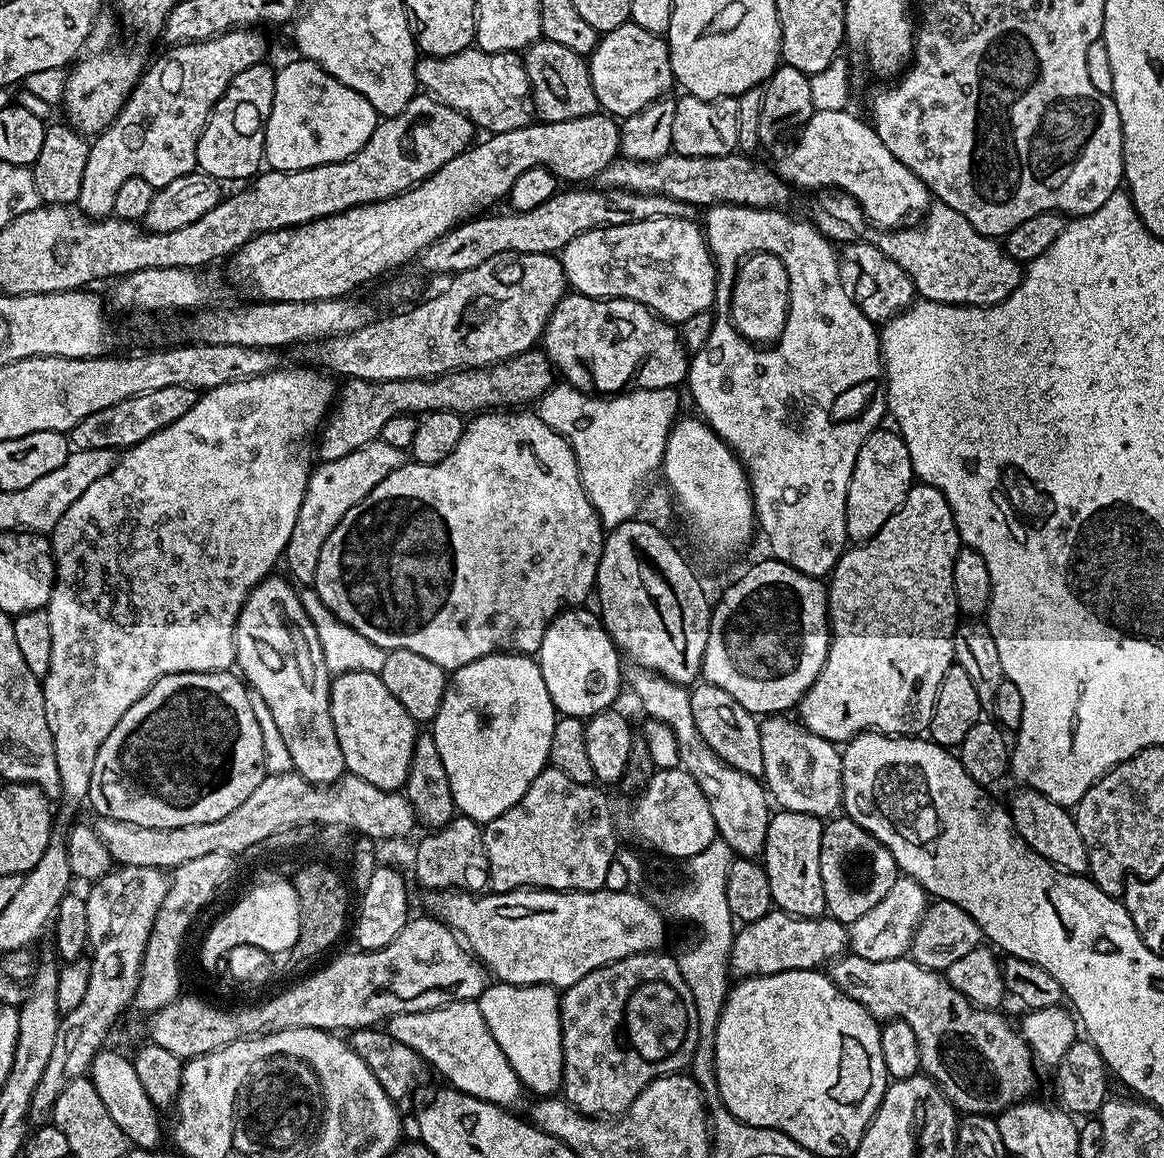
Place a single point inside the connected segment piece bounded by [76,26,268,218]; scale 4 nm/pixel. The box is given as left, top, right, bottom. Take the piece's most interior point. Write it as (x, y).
(155, 136)

